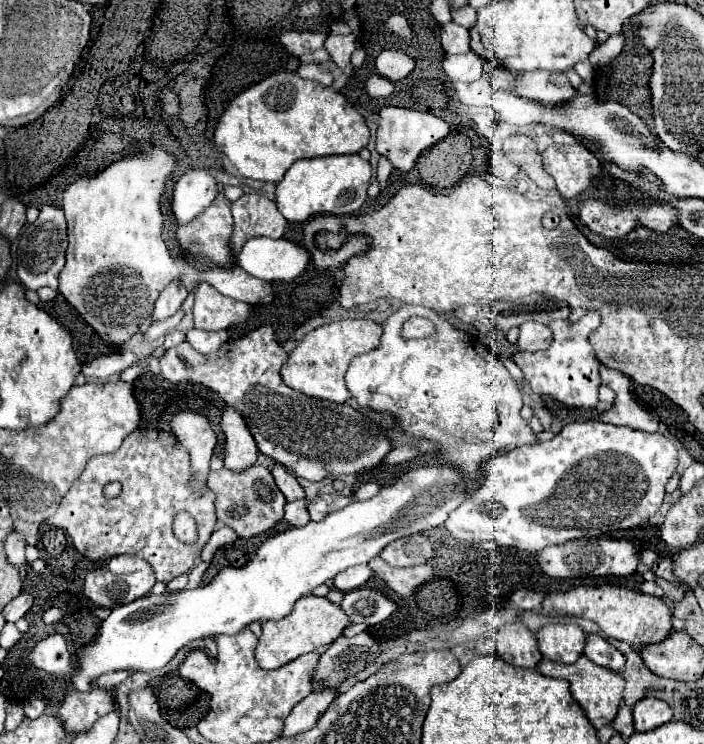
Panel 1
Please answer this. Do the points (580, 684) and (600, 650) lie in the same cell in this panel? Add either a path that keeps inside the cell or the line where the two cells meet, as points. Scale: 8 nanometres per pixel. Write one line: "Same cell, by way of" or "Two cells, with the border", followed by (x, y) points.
Two cells, with the border (583, 655), (586, 655), (591, 661), (593, 661), (594, 664), (600, 665), (601, 667), (606, 667), (611, 671), (615, 671), (615, 673), (623, 674)

